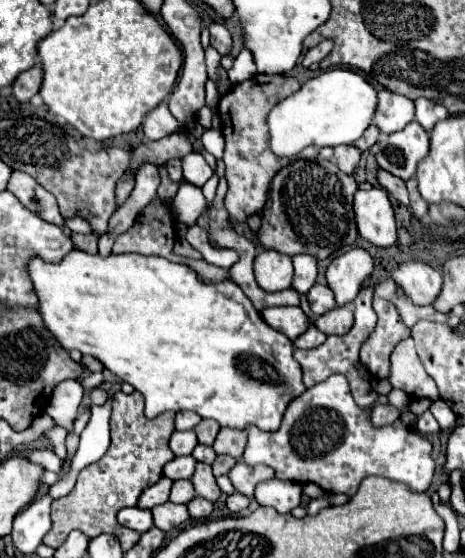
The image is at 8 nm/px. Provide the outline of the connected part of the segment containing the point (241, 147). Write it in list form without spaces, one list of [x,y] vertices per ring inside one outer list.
[[[256,75],[244,83],[234,85],[228,93],[220,97],[218,115],[222,119],[222,135],[226,139],[224,163],[226,163],[226,179],[228,193],[224,197],[224,207],[228,211],[228,223],[246,223],[250,215],[256,215],[266,205],[266,195],[272,177],[286,167],[292,159],[280,159],[268,151],[268,127],[264,127],[266,113],[284,97],[300,87],[298,81],[284,81],[282,75]]]

